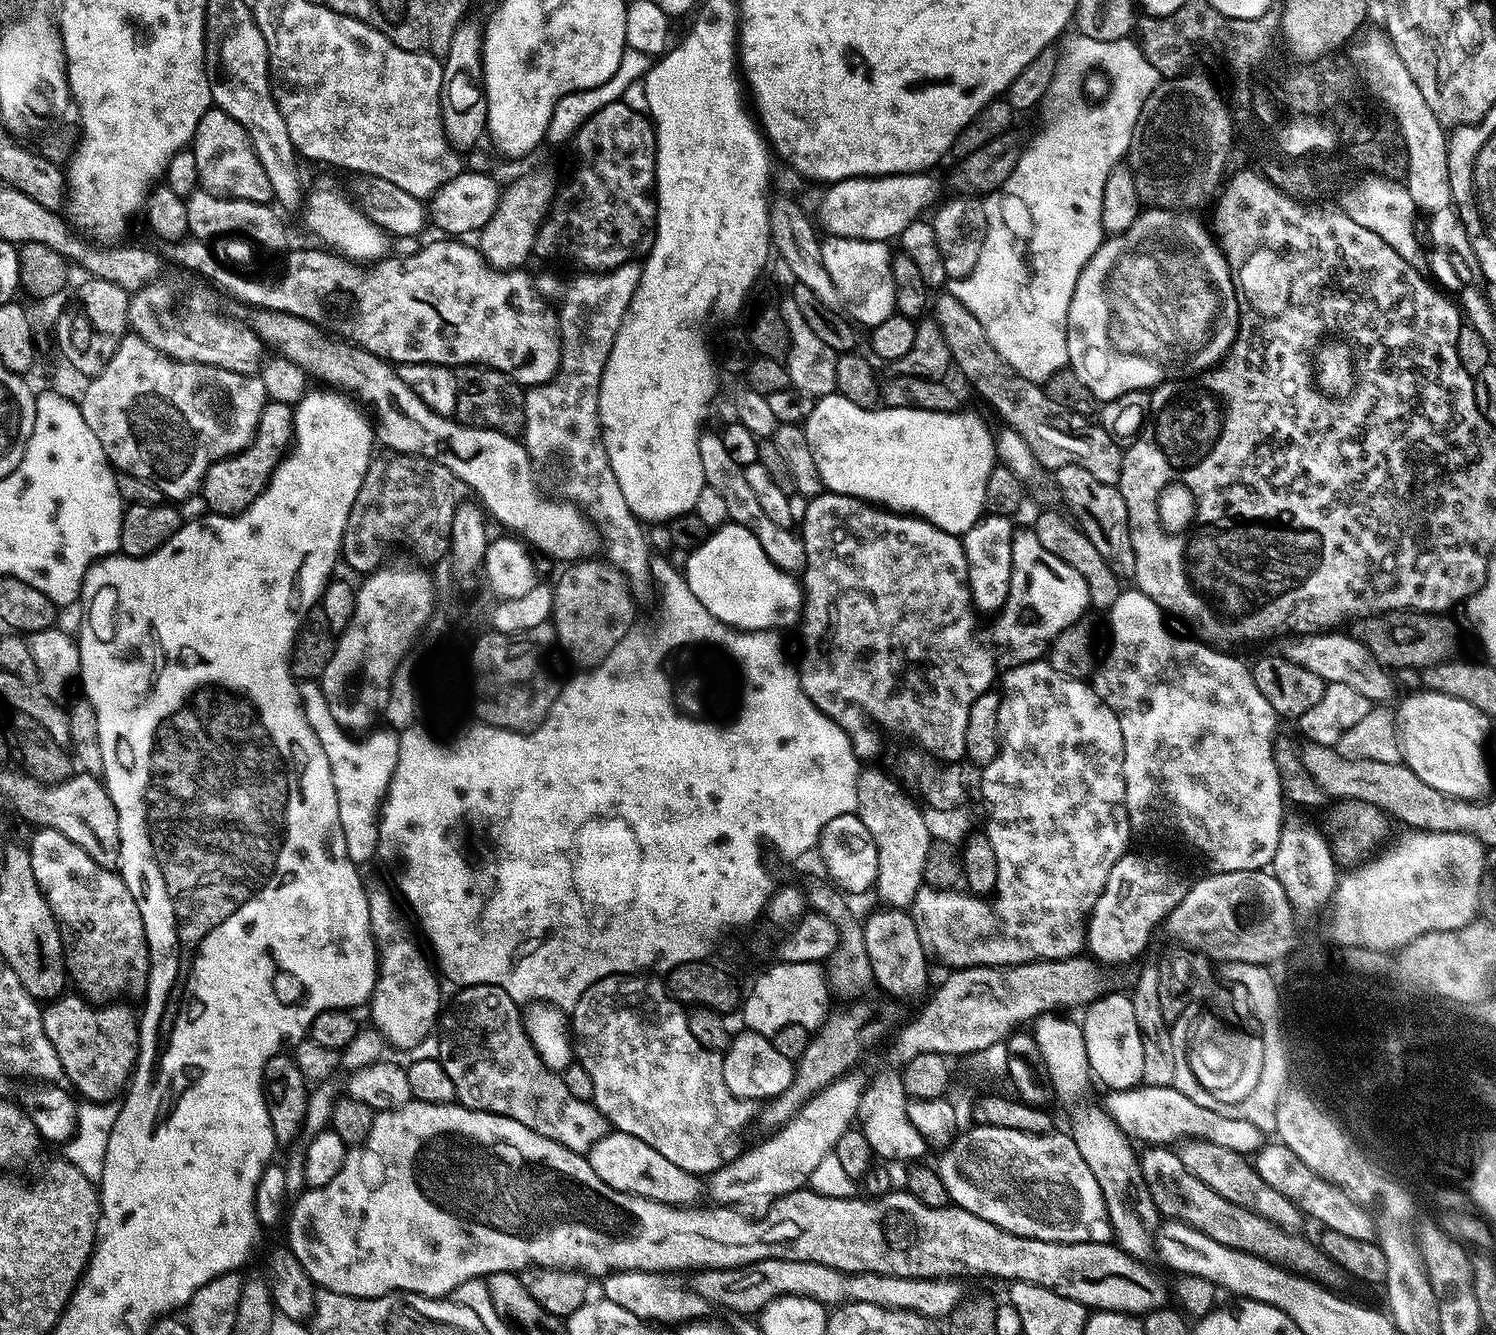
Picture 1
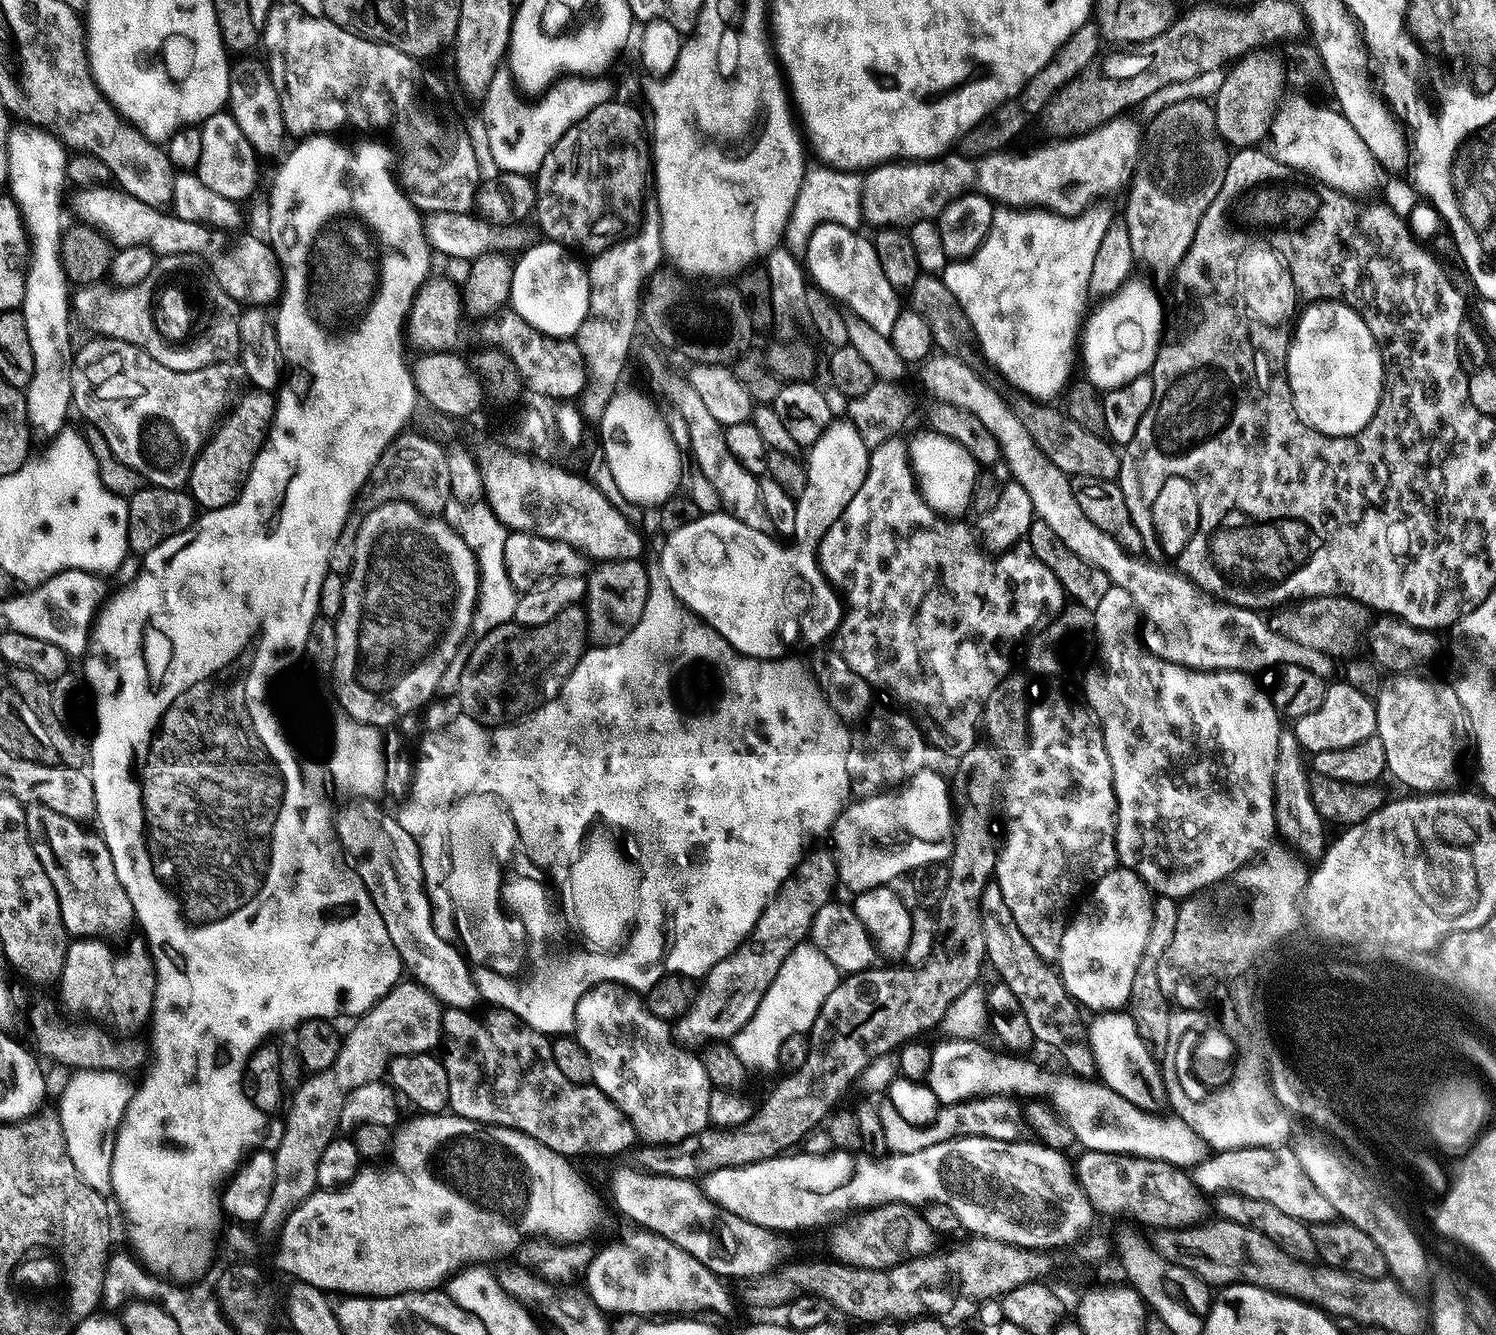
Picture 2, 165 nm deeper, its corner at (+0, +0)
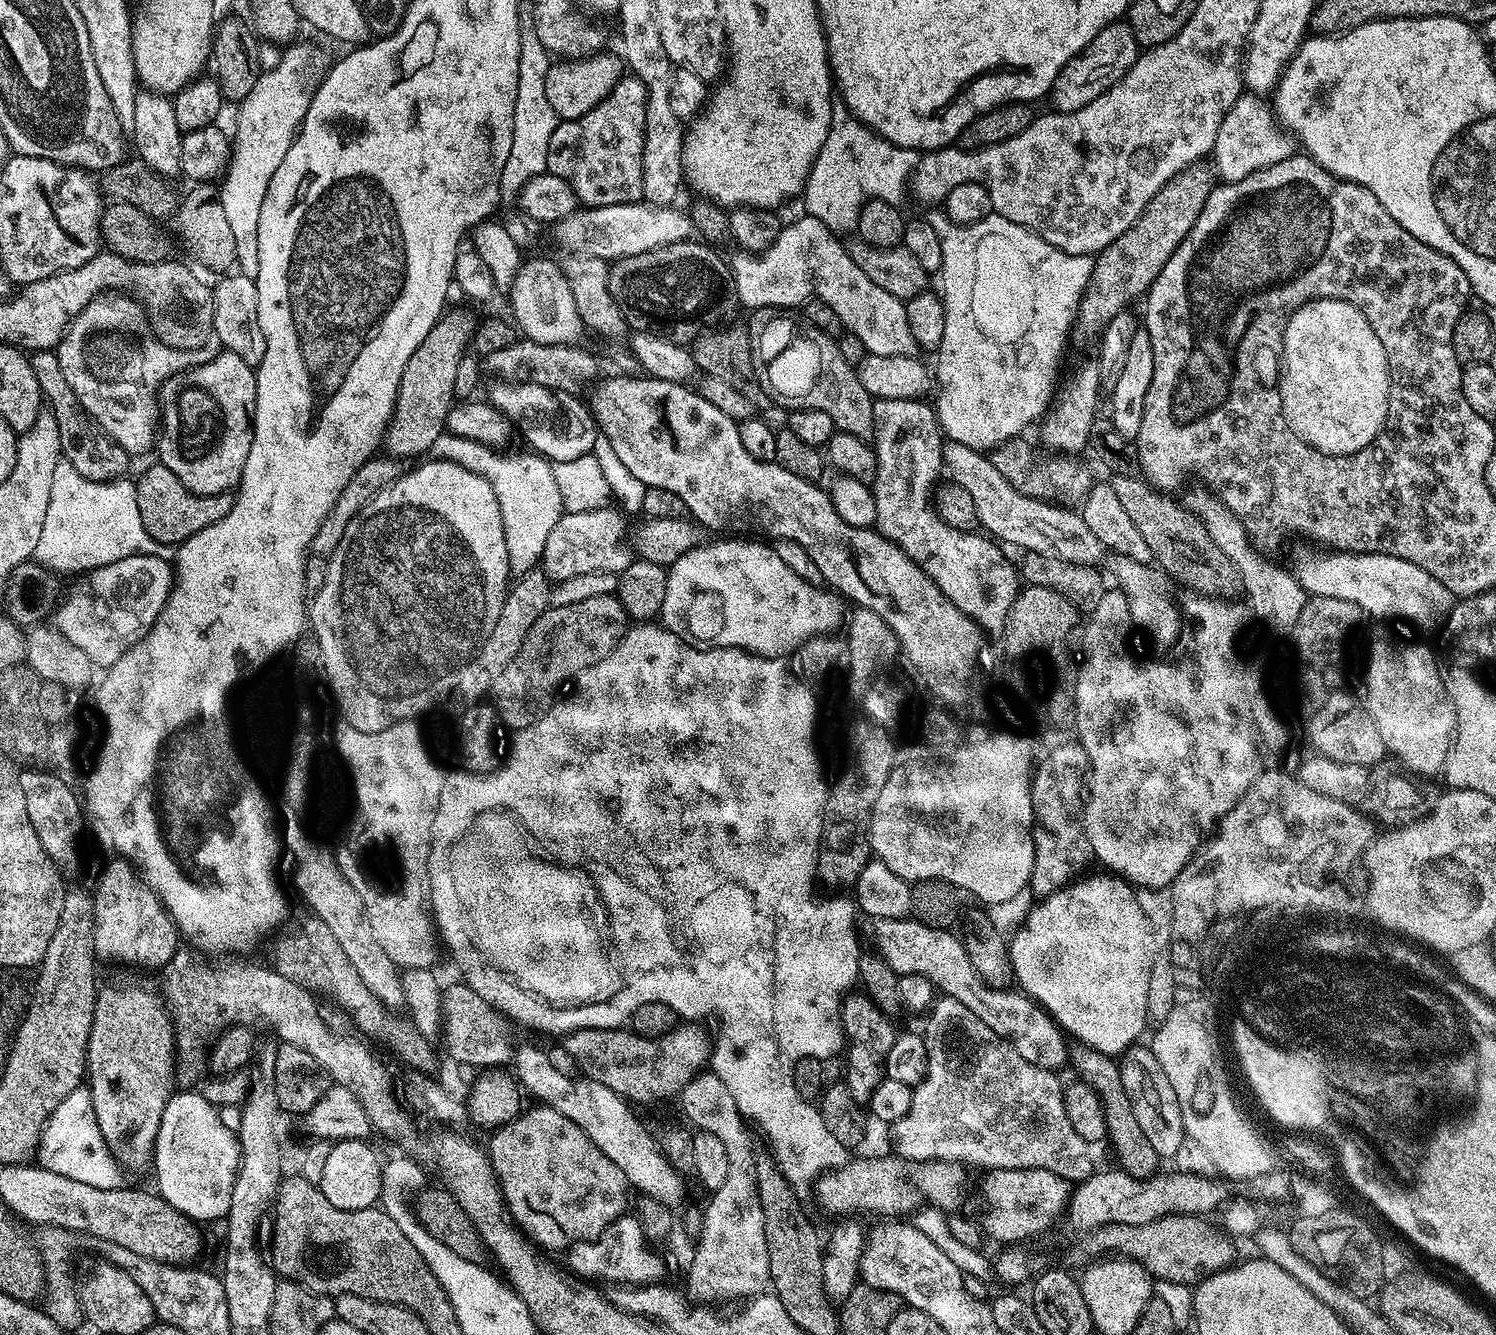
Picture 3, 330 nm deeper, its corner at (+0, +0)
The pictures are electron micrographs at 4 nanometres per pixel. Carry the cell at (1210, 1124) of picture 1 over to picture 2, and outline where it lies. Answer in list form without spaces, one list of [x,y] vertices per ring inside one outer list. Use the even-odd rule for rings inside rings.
[[[944,1038],[944,1041],[931,1047],[931,1060],[924,1082],[941,1105],[956,1104],[981,1096],[1009,1095],[1027,1099],[1048,1099],[1060,1113],[1068,1126],[1074,1131],[1077,1143],[1085,1150],[1096,1153],[1114,1153],[1119,1156],[1142,1157],[1147,1160],[1166,1161],[1177,1168],[1193,1168],[1204,1157],[1204,1143],[1201,1137],[1179,1116],[1164,1118],[1162,1114],[1144,1112],[1126,1098],[1122,1098],[1104,1083],[1085,1077],[1076,1077],[1069,1072],[1052,1072],[1028,1059],[1009,1052],[994,1052],[979,1039],[957,1040]]]

